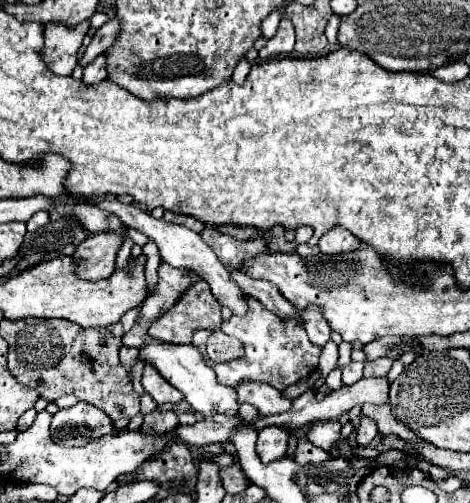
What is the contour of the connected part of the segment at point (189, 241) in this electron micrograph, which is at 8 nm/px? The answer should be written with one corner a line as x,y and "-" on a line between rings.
99,200
99,206
103,206
105,210
113,212
113,214
117,214
129,228
135,228
135,230
139,230
141,234
149,236
149,238
157,244
163,262
169,262
169,264
175,266
175,268
191,268
191,270
195,270
195,272
199,274
199,278
203,278
203,280
211,286
213,296
215,296
223,306
227,306
235,316
245,316
245,314
249,312
249,300
247,300
249,296
237,286
237,282
231,280
229,268
225,268
225,266
219,262
219,258
215,256
215,252
203,242
203,238
201,238
197,232
193,232
193,230
189,230
189,228
185,228
185,226
169,224
169,222
165,222
165,220
157,220
157,218
153,218
147,210
139,210
137,206
133,206
133,204
123,204
123,202
119,202
119,200

